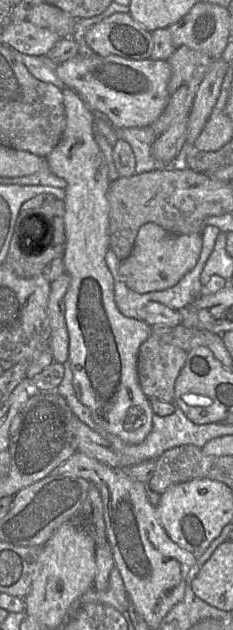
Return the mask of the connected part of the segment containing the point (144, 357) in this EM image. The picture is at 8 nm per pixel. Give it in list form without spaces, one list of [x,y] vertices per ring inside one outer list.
[[[152,332],[141,344],[138,353],[139,384],[148,398],[173,402],[175,381],[185,364],[187,352],[166,344]]]

